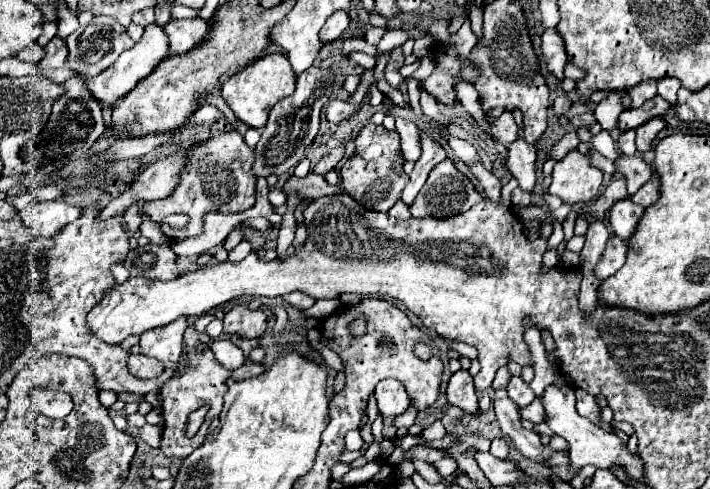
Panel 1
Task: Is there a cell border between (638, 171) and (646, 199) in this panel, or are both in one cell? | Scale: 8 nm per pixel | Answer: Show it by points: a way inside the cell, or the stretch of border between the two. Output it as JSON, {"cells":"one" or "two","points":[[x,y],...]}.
{"cells":"two","points":[[631,195],[634,195],[636,192],[638,192],[638,190],[642,188],[644,184],[647,184],[653,178],[654,172]]}

